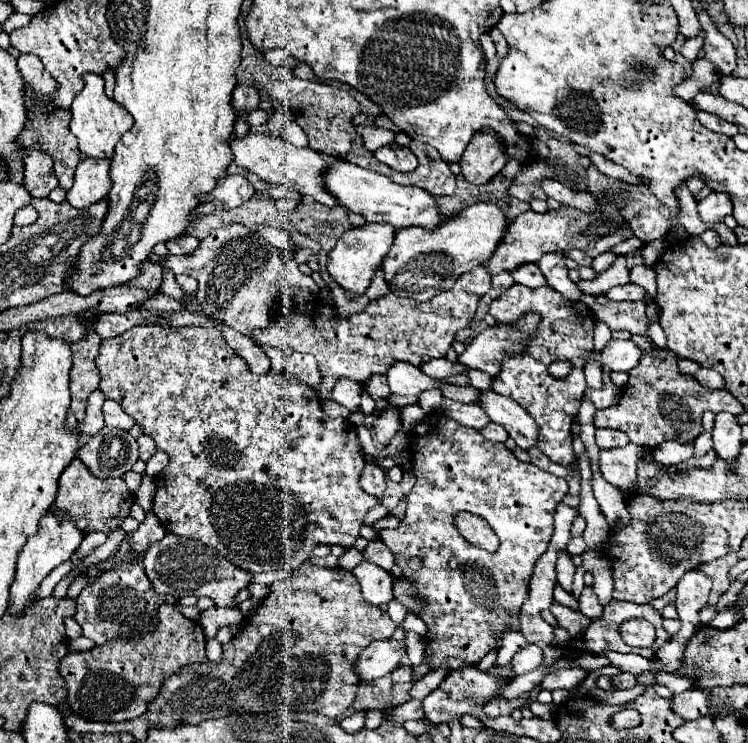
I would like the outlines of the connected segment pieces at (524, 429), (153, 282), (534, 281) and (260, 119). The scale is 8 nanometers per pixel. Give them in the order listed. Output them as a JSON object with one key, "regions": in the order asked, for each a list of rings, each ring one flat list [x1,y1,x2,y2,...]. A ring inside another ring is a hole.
{"regions":[[[488,389,480,391,478,405,490,417,490,421,502,425,508,431,508,435,516,441,518,447,530,449,536,445,538,425,516,401]],[[144,261,142,269,140,269,140,275,134,277,130,281,130,285,146,289,148,293,156,293,160,289,160,285,162,285,162,267,160,267,160,263]],[[526,263,526,265,520,265,518,269,512,271,512,277,516,283,520,285,526,285,526,287,542,287,546,285,546,279,540,271,540,267,536,263]],[[254,109,254,111,250,111,248,118,246,118,246,122,250,127,256,127,256,125,262,125,262,123,266,123,266,119,270,117,270,113,268,111,264,111,264,109]]]}

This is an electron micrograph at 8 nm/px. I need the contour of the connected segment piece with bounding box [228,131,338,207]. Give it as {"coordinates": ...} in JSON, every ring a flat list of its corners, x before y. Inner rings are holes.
{"coordinates":[[248,131,244,137,230,139,228,145,232,149,234,163,240,169,246,169,246,171,250,171,250,173,258,175,260,179,264,179,268,183,274,183,274,185,286,185,286,187,292,185,298,193,312,195,318,203,322,203,326,207,338,205,336,199,322,185,320,175,326,169,326,161,314,149,310,149,310,147,294,147,290,141,286,141,282,137,262,135,262,133,254,133,254,131]]}

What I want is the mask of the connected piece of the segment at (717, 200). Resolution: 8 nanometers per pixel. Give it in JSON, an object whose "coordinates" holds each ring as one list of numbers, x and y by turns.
{"coordinates":[[710,193,708,197,698,201,698,215,704,223,710,225,722,223,724,217,730,213,732,213,732,205,724,193]]}

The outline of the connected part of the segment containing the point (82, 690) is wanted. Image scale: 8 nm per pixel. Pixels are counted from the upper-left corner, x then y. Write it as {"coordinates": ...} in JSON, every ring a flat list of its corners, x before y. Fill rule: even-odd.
{"coordinates":[[164,603,158,611,158,627,146,637,110,639,88,653,76,653,76,659,68,659,66,655,60,661,60,675,68,687,68,705,78,717,88,721,126,721,138,717,158,695,166,677,184,665,208,661,204,643,200,623,182,617,174,605]]}

